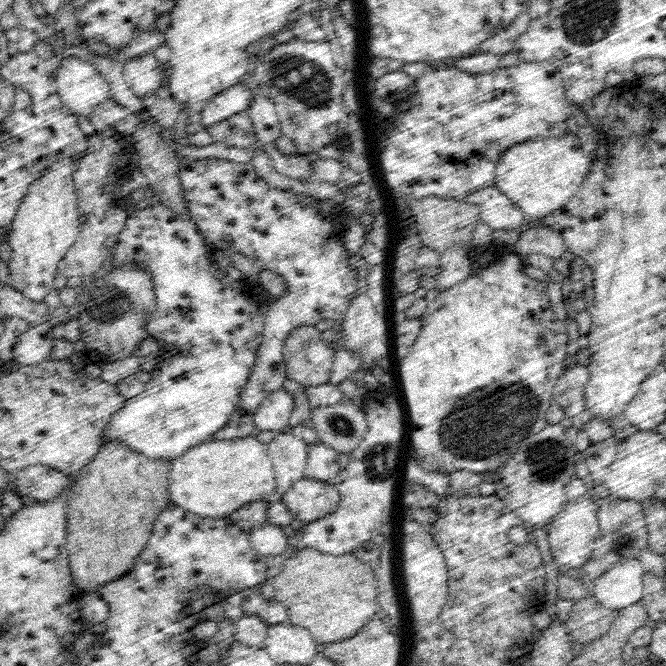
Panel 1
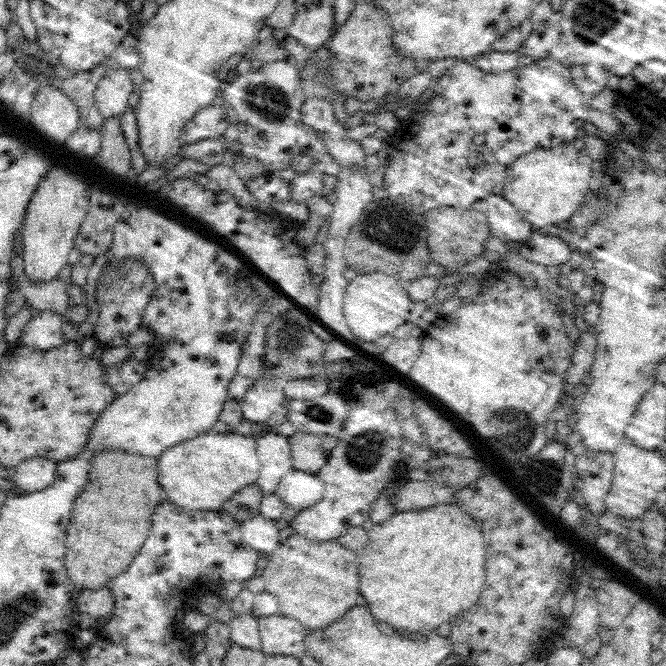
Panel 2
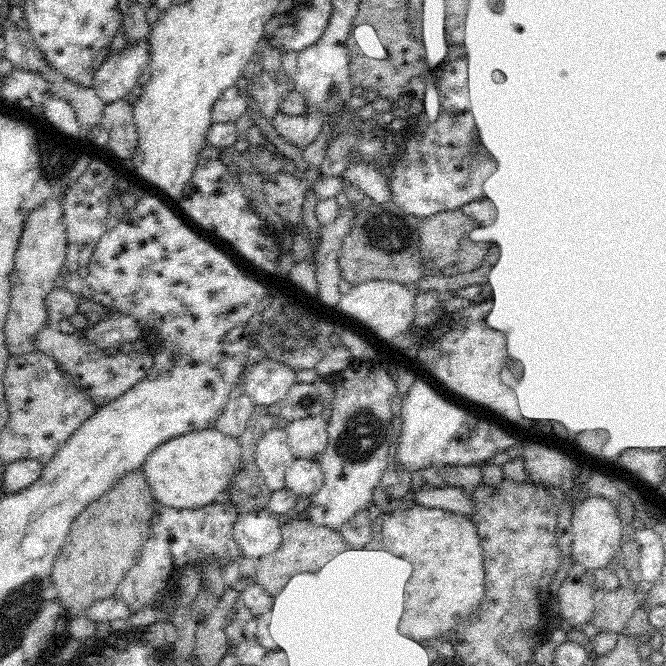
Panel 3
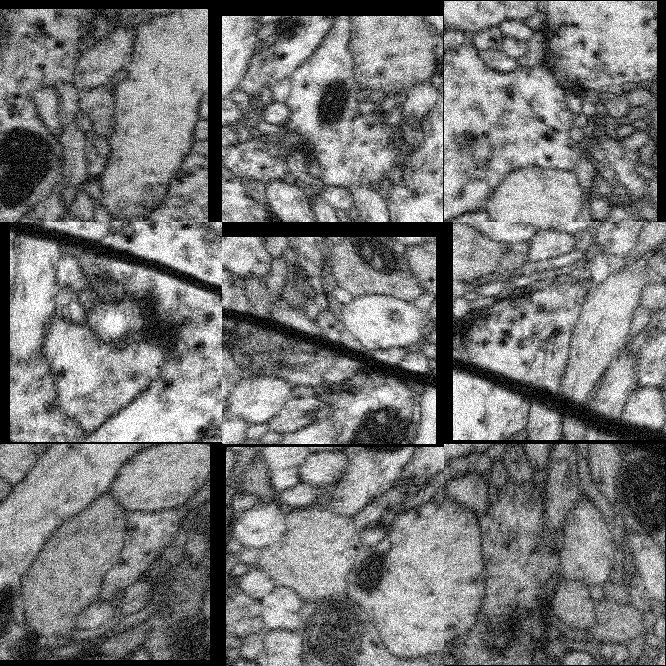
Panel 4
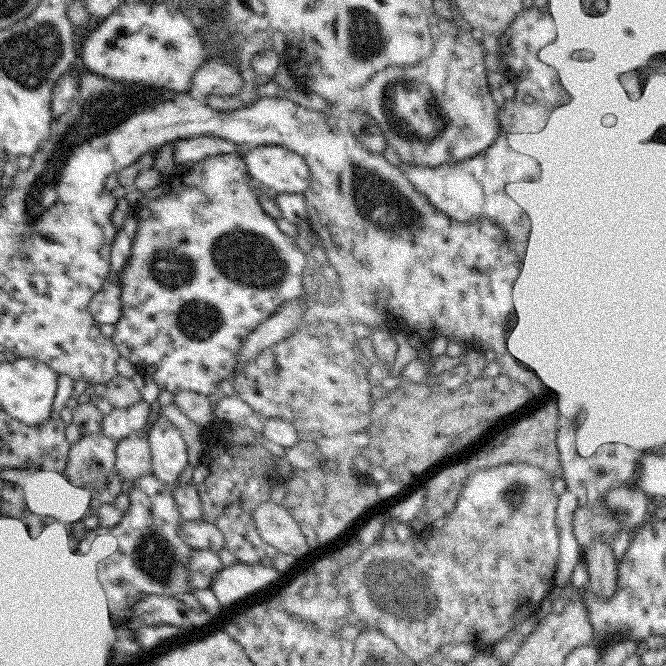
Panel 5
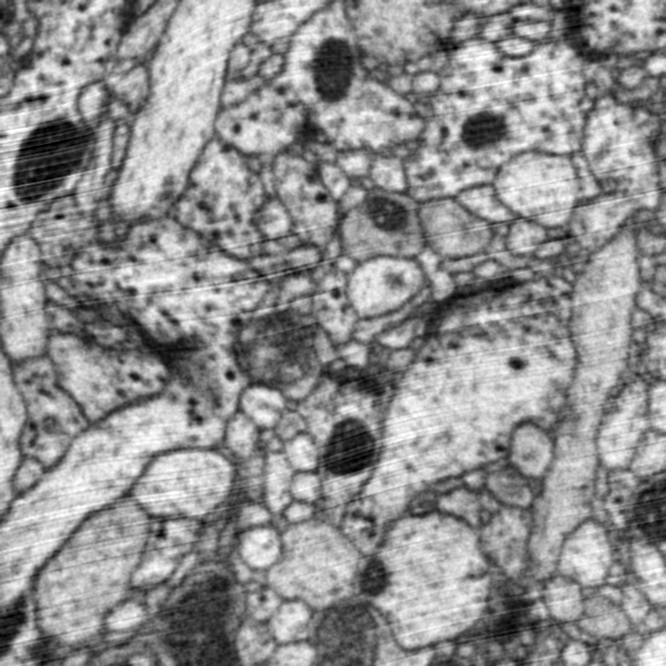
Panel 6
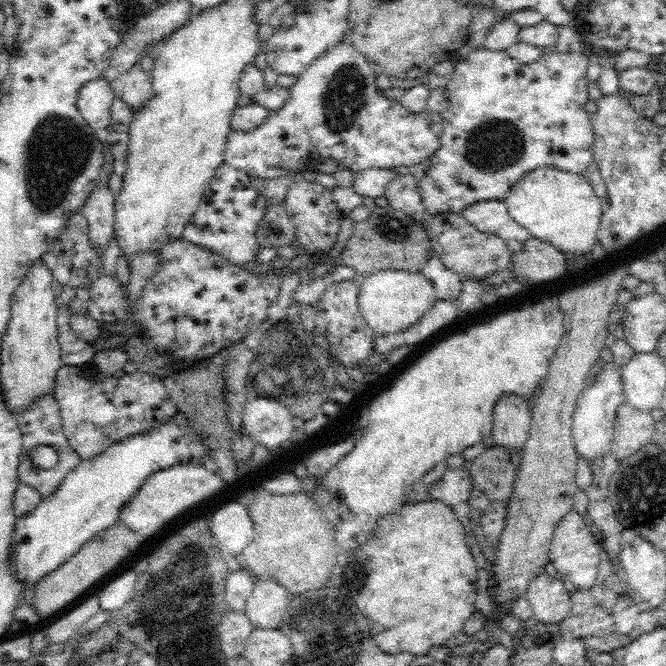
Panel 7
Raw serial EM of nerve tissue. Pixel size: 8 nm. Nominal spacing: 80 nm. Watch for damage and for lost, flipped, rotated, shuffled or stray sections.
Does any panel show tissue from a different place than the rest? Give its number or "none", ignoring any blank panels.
5

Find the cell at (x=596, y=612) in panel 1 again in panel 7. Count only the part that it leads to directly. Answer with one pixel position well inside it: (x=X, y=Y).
(x=588, y=619)

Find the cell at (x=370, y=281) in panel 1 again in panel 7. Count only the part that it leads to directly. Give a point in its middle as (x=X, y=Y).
(x=389, y=301)

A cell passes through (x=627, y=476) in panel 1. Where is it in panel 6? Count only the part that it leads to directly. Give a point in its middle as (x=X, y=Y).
(x=657, y=452)

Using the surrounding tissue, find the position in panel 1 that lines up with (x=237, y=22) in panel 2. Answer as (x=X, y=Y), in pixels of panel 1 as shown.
(x=270, y=2)

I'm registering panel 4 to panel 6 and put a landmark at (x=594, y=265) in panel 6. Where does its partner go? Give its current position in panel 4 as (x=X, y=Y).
(x=619, y=265)

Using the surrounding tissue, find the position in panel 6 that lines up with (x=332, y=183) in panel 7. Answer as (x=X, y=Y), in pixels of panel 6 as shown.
(x=323, y=163)

